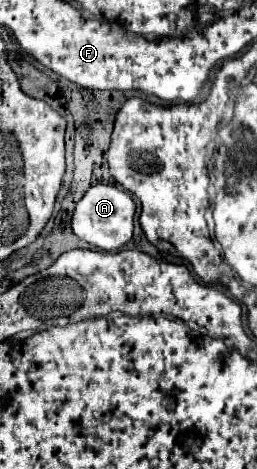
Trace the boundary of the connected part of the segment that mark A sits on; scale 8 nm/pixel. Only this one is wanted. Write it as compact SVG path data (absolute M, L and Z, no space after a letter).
M95 184L87 190L87 194L77 204L73 218L71 218L71 228L73 228L75 236L79 236L81 240L85 240L101 250L115 252L131 240L133 216L135 216L135 202L131 200L131 196L127 192L123 192L111 184Z

